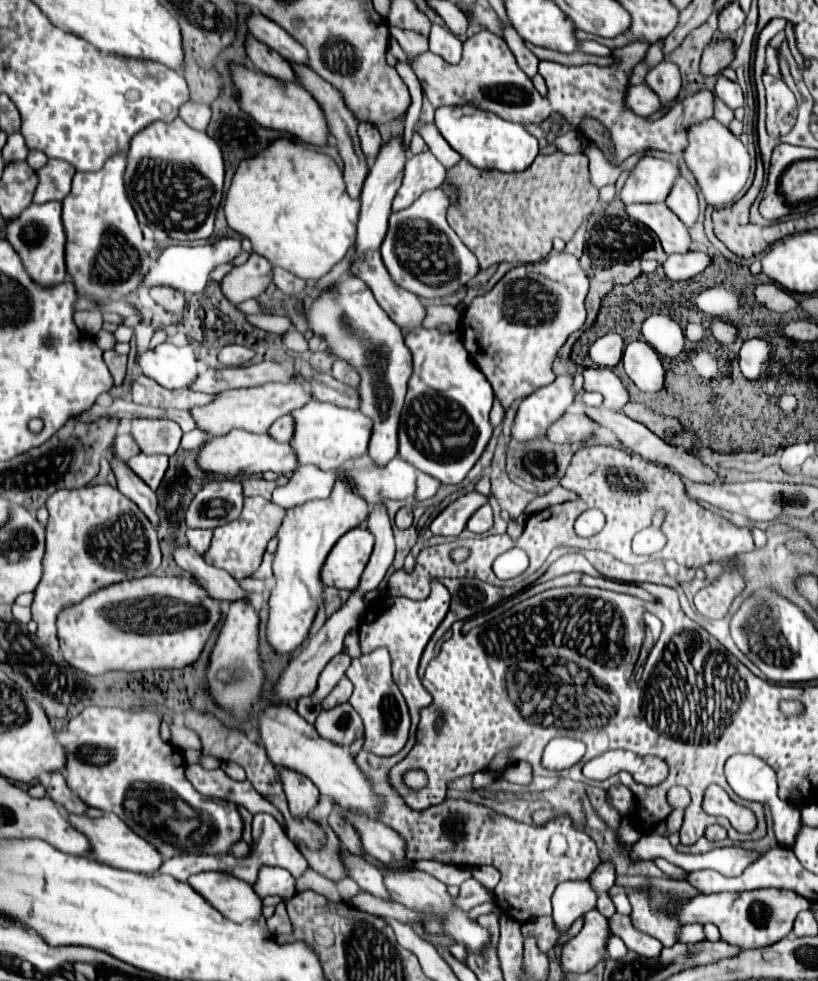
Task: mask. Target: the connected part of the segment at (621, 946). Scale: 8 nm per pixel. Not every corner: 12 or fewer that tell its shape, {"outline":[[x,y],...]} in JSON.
{"outline":[[617,935],[607,937],[607,953],[621,959],[627,953],[625,943]]}

